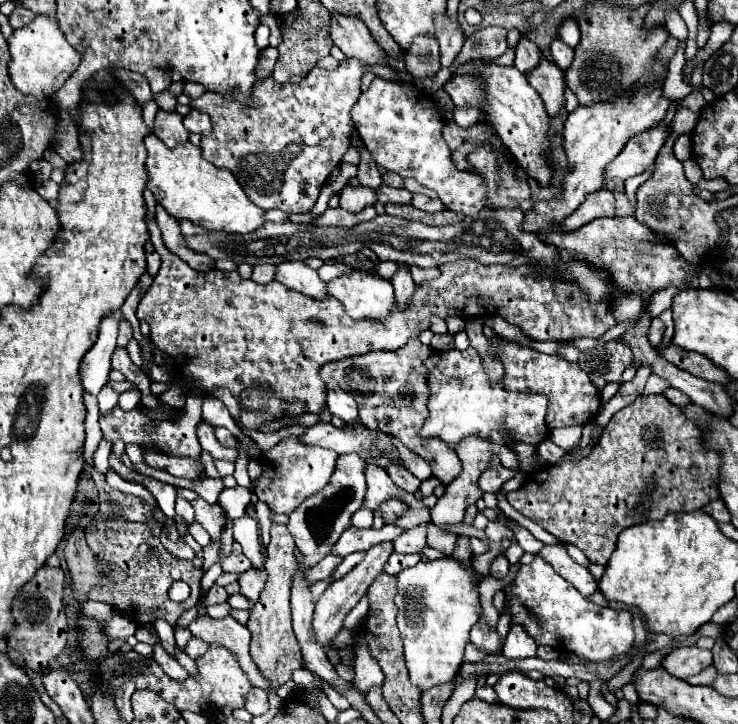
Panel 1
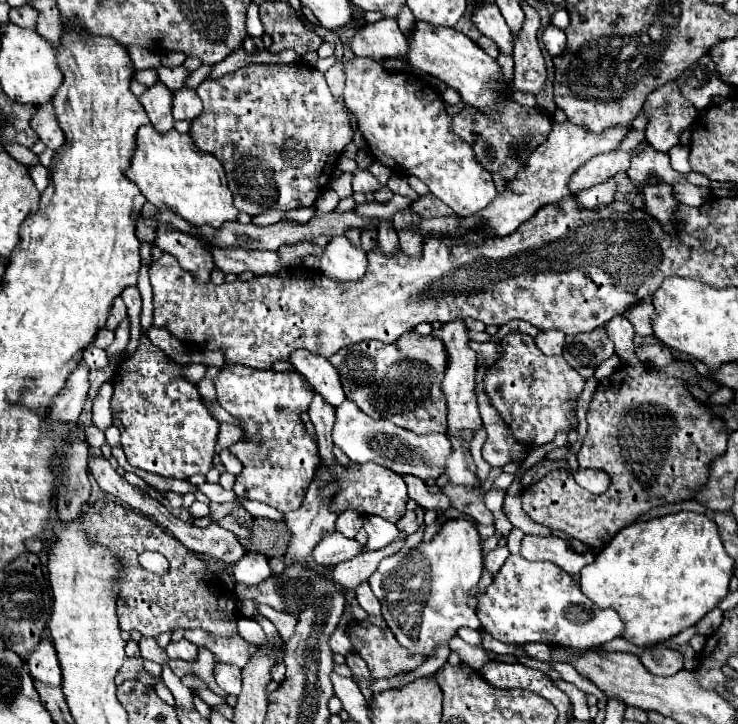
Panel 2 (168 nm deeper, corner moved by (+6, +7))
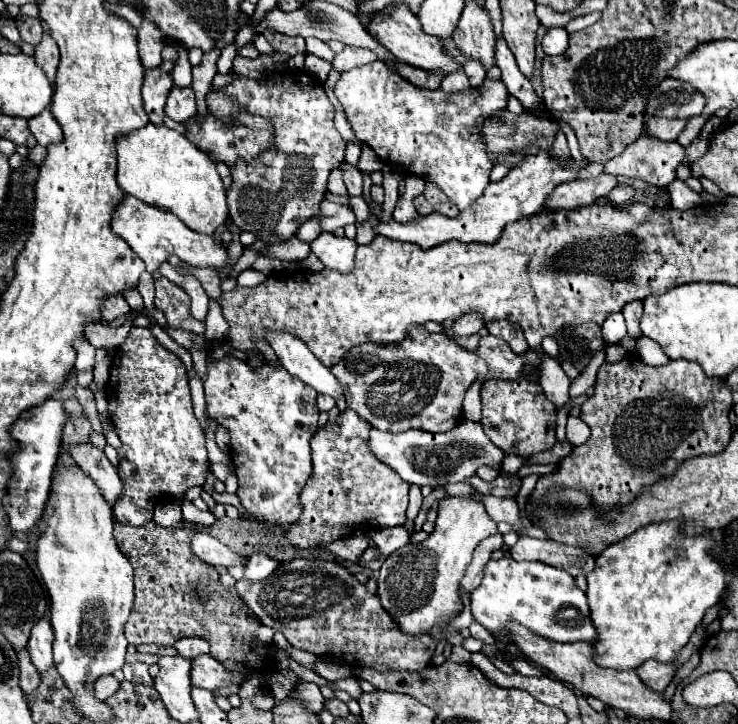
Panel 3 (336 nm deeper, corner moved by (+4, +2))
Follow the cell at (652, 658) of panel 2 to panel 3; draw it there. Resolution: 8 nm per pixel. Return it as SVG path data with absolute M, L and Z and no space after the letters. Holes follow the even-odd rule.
M648 659L636 669L636 673L654 691L664 691L676 673L676 667L672 663L660 663L656 659Z

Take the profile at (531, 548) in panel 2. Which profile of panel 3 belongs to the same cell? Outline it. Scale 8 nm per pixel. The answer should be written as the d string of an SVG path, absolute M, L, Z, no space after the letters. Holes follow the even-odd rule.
M520 537L510 549L510 557L516 561L540 561L556 569L564 569L572 577L588 575L594 569L594 555L584 549L556 541L538 541L532 537Z

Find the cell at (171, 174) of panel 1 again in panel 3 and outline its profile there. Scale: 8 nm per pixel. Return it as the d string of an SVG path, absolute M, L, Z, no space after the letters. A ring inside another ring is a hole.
M148 123L146 127L120 135L116 139L118 151L118 185L132 197L174 213L184 225L200 233L214 233L226 223L230 211L226 205L226 189L216 171L216 163L196 149L182 133L166 125Z

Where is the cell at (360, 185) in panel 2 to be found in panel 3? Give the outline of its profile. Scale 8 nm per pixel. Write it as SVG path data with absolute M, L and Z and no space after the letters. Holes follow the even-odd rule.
M344 165L342 169L344 169L344 183L348 189L348 195L350 197L362 195L362 173L352 165Z

